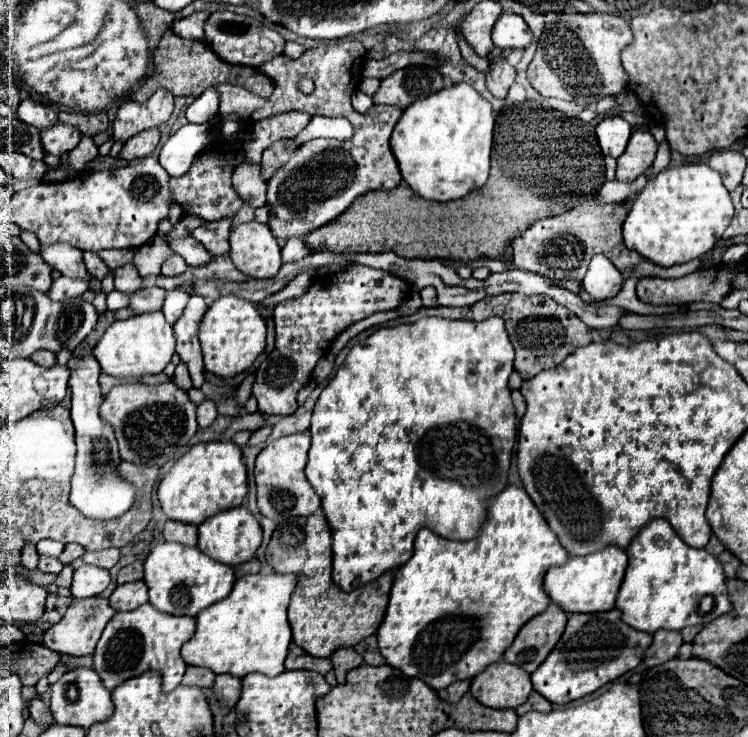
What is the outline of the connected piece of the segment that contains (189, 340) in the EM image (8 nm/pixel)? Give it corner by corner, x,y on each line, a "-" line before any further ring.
192,295
182,317
174,325
176,353
180,355
180,361
188,365
194,388
198,389
204,383
204,363
202,363
202,351
198,343
198,325
206,309
208,309
206,301
200,295

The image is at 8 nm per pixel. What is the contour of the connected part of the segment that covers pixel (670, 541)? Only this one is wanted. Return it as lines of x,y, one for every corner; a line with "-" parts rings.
652,519
652,523
642,527
640,533
628,545
626,555
628,555
628,569
626,569
622,587
618,591
616,609
622,611
622,619
630,627
636,627
638,631
644,631
650,635
658,629
680,631
688,625
710,623
732,609
732,605
728,601
728,591
726,591
724,571
722,571
720,561
704,549
694,549
694,547
686,545
674,533
672,525
666,519

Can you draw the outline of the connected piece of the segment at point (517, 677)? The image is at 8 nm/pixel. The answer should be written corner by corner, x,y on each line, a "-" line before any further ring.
498,661
486,667
472,679
470,693
492,709
516,709
522,705
532,691
532,681
526,671
512,663

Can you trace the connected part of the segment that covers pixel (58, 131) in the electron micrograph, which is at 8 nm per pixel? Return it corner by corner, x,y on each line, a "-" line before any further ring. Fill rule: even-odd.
56,123
50,129
44,129
40,133
42,147
48,155
64,155
70,153
80,143
80,131
72,125

